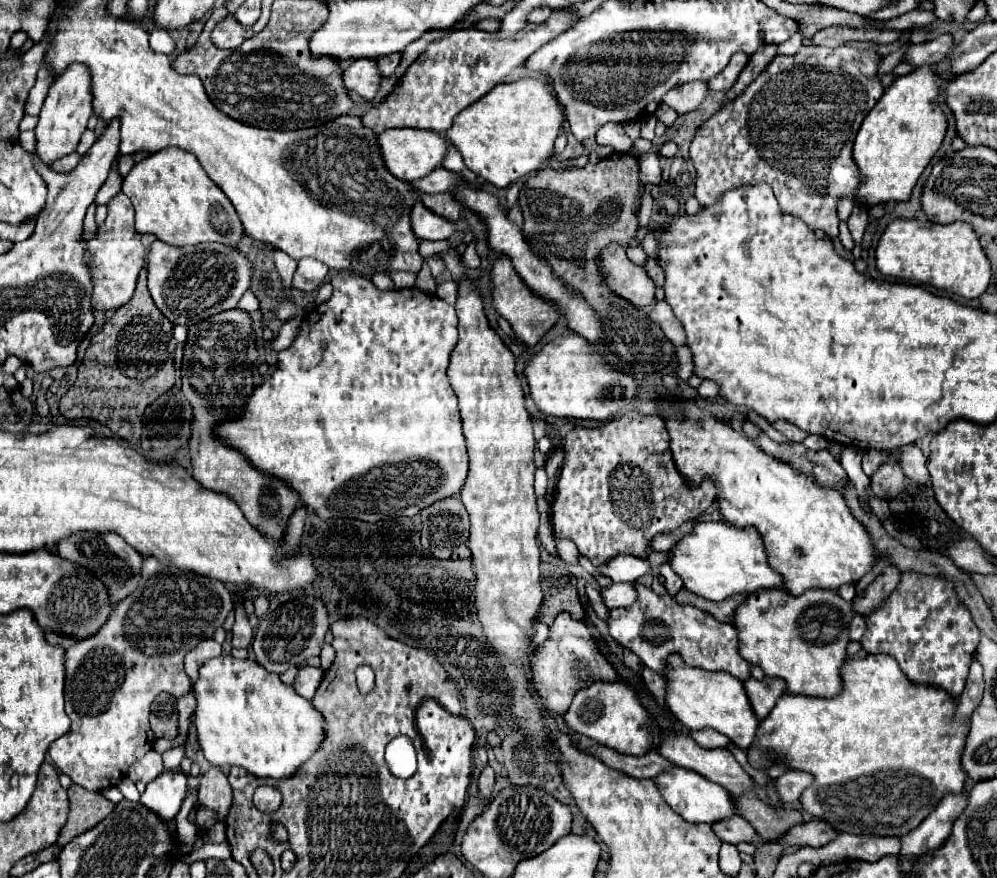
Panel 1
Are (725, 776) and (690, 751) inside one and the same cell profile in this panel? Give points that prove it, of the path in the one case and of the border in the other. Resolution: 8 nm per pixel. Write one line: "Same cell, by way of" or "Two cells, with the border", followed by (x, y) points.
Same cell, by way of (722, 778)

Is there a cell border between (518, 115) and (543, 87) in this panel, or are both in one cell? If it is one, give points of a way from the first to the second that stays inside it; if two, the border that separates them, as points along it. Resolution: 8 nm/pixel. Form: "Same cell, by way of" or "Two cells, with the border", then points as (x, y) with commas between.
Same cell, by way of (531, 104)

